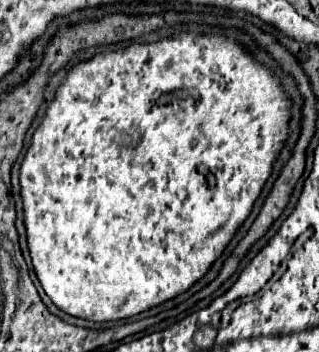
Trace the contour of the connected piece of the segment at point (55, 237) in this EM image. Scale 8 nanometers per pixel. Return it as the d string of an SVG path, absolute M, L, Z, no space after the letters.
M191 31L175 33L149 45L129 45L121 51L97 53L89 61L77 63L63 83L55 99L49 103L41 125L31 137L31 145L19 167L19 195L23 199L23 225L27 233L33 271L47 297L63 313L93 323L131 319L151 307L157 307L195 285L205 277L209 267L223 255L237 229L249 217L265 181L269 179L281 149L289 139L291 99L275 73L255 61L249 51L233 37L197 35Z

